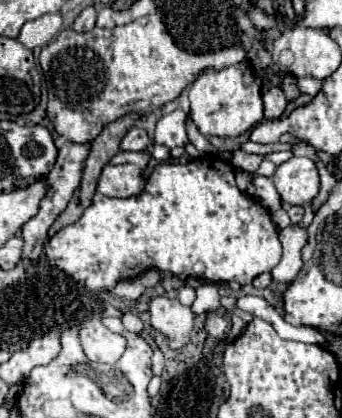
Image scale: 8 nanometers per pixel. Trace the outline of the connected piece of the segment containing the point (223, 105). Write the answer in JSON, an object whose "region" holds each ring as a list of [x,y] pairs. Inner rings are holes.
{"region":[[[238,62],[222,70],[204,70],[190,86],[190,118],[202,134],[240,136],[264,120],[262,88],[248,62]]]}

